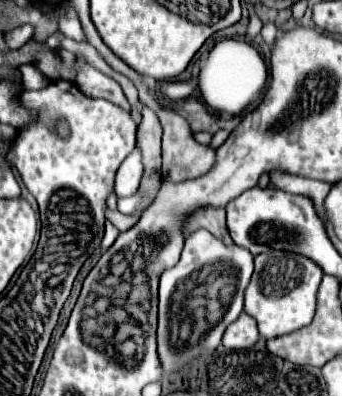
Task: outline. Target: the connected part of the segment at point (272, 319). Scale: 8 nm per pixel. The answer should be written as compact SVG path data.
M286 250L262 252L254 258L254 264L252 280L244 292L244 312L258 322L260 334L268 340L308 326L316 312L318 286L324 276L322 268L306 256Z

